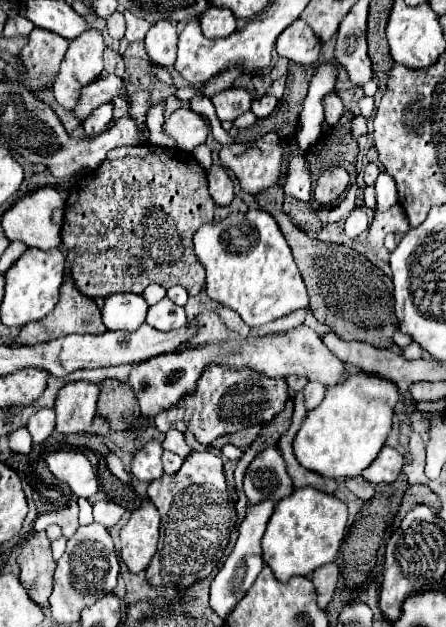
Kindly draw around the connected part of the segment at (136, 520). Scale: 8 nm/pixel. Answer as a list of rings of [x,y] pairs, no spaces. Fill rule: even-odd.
[[[145,500],[121,528],[121,558],[131,572],[143,572],[149,566],[157,550],[157,540],[159,512],[153,502]]]

